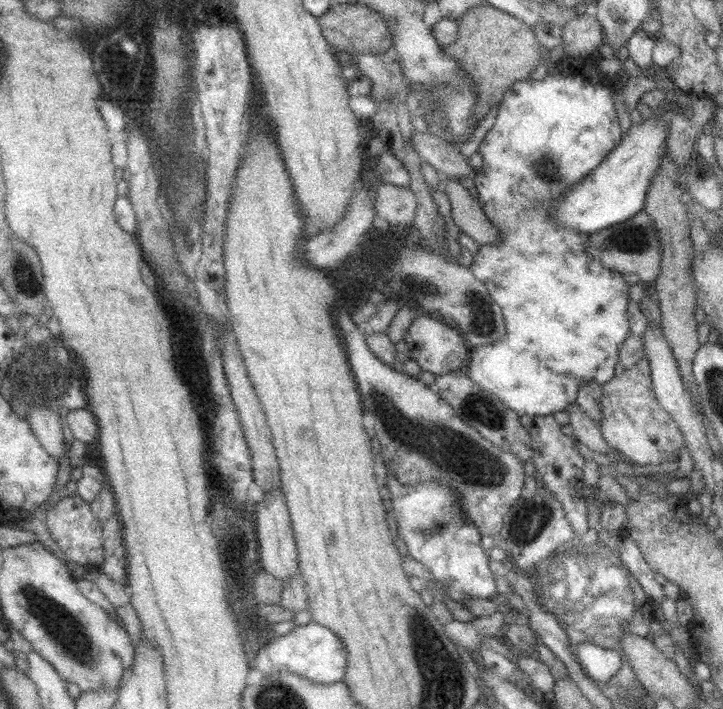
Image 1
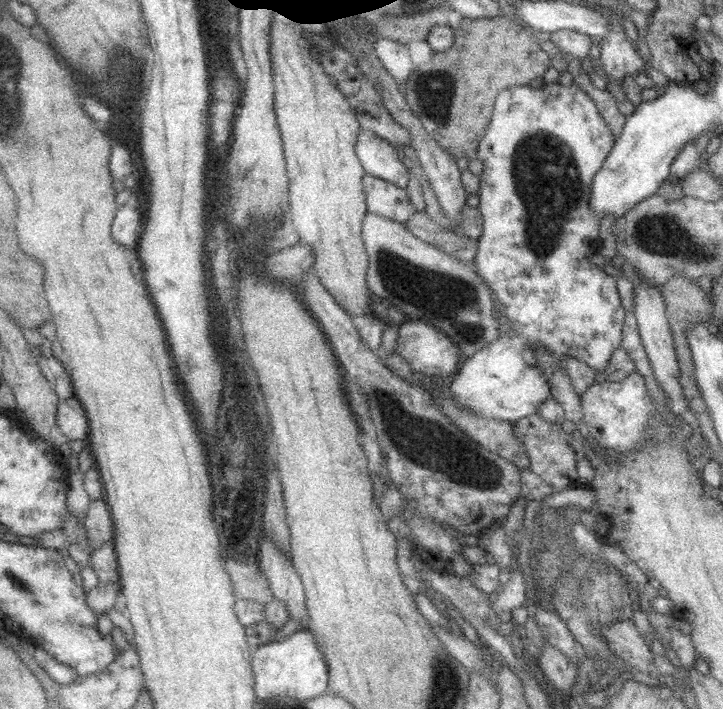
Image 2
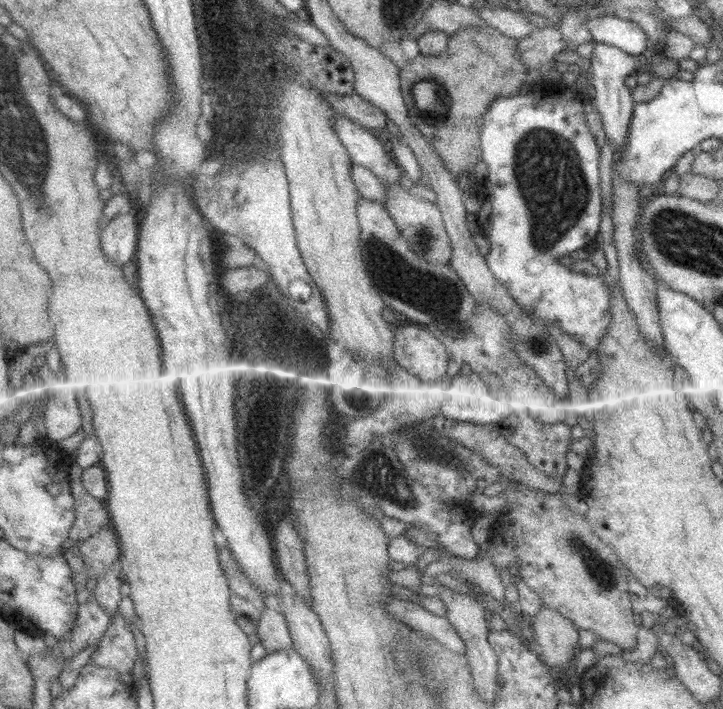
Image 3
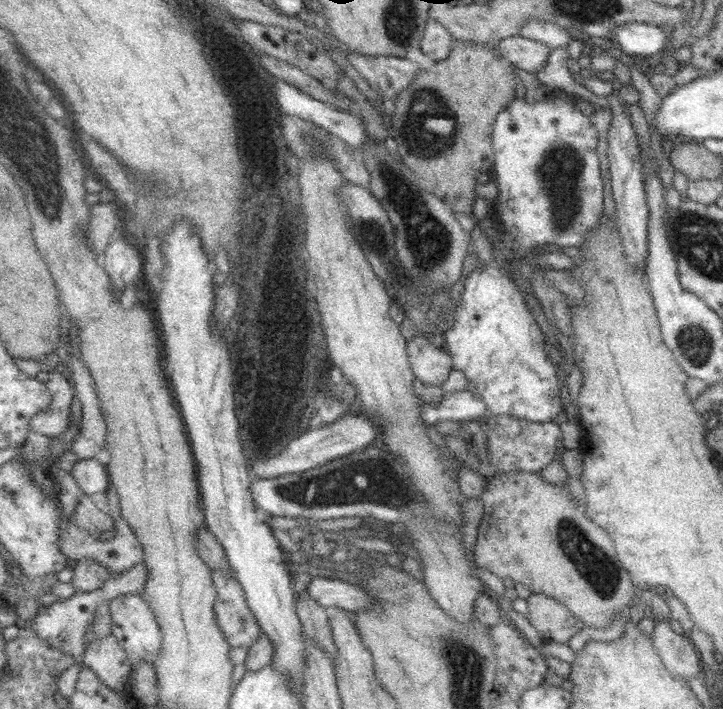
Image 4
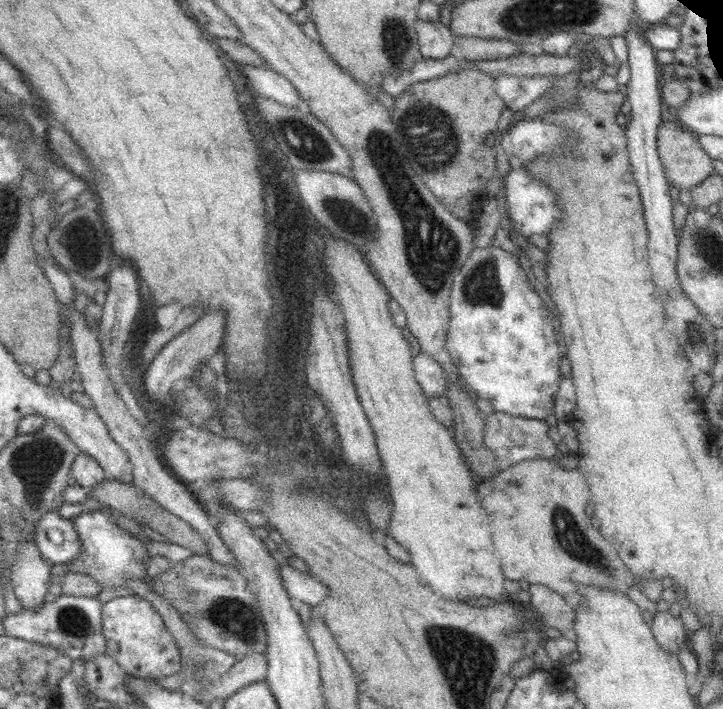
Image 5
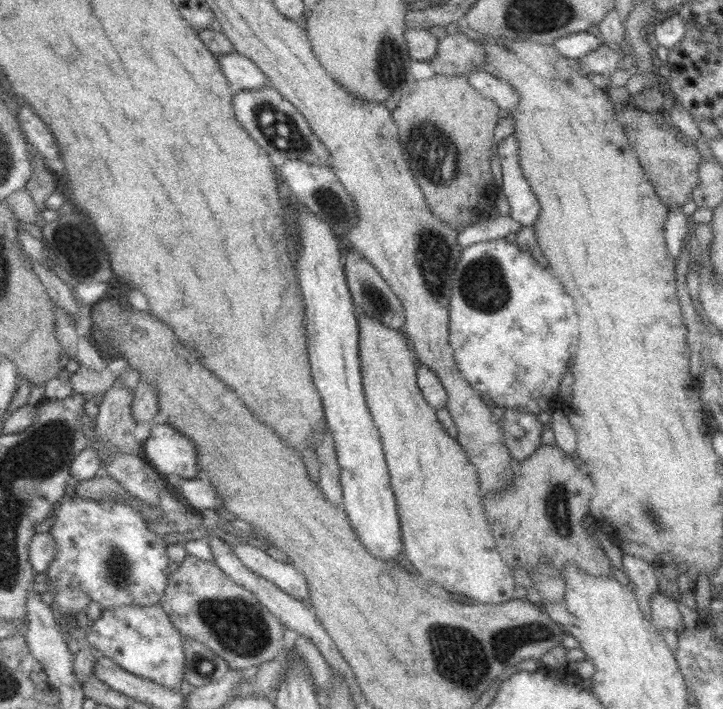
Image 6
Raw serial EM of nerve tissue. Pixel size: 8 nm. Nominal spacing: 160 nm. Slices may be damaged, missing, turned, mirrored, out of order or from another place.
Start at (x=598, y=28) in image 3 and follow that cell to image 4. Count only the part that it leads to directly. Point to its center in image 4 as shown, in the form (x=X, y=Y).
(x=635, y=39)

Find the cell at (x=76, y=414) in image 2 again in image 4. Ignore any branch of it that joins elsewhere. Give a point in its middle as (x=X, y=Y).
(x=55, y=422)

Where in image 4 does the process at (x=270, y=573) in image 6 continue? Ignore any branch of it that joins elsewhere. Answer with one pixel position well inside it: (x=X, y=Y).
(x=330, y=593)

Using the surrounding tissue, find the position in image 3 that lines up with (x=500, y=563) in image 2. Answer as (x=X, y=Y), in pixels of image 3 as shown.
(x=504, y=563)

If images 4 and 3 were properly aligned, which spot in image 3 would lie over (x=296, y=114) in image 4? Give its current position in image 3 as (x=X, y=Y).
(x=292, y=114)

